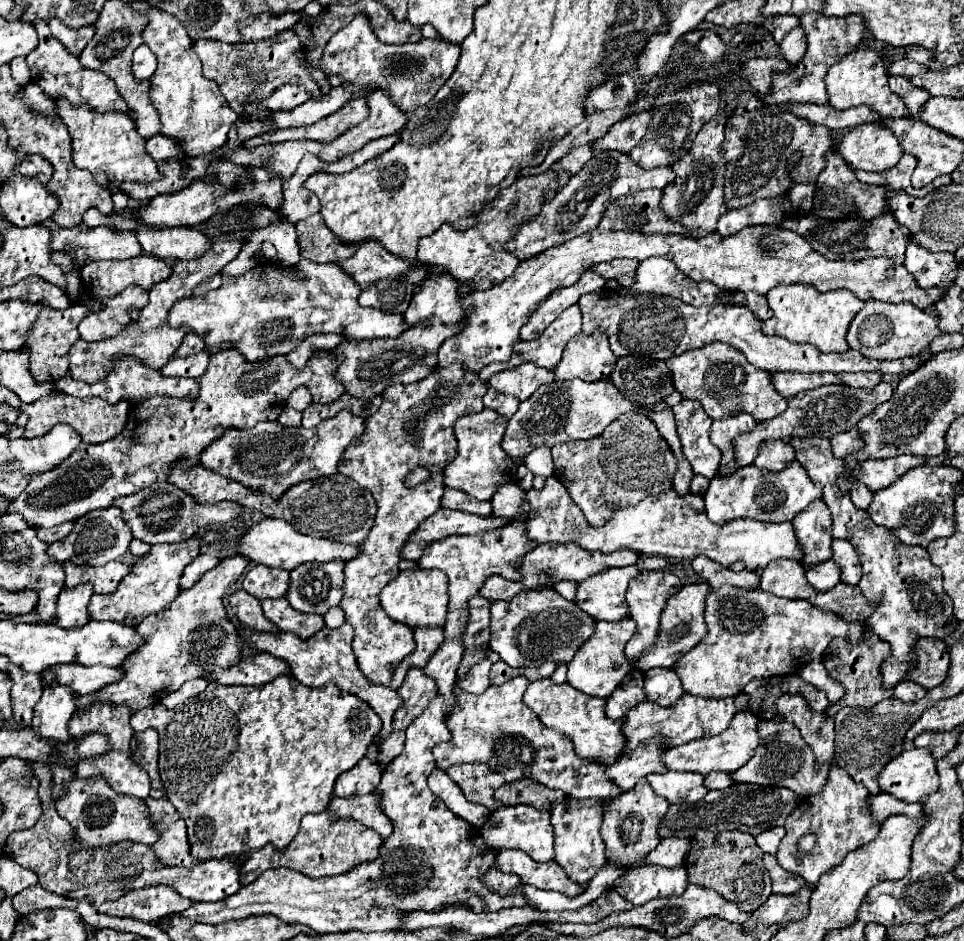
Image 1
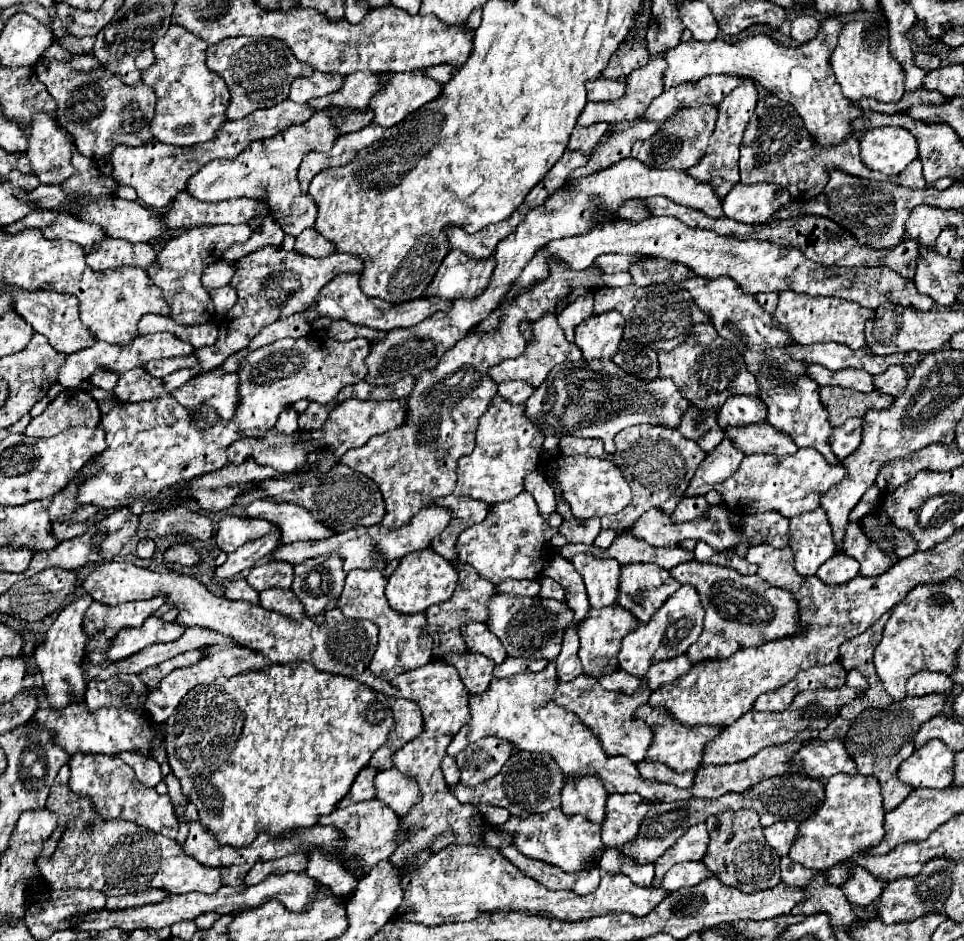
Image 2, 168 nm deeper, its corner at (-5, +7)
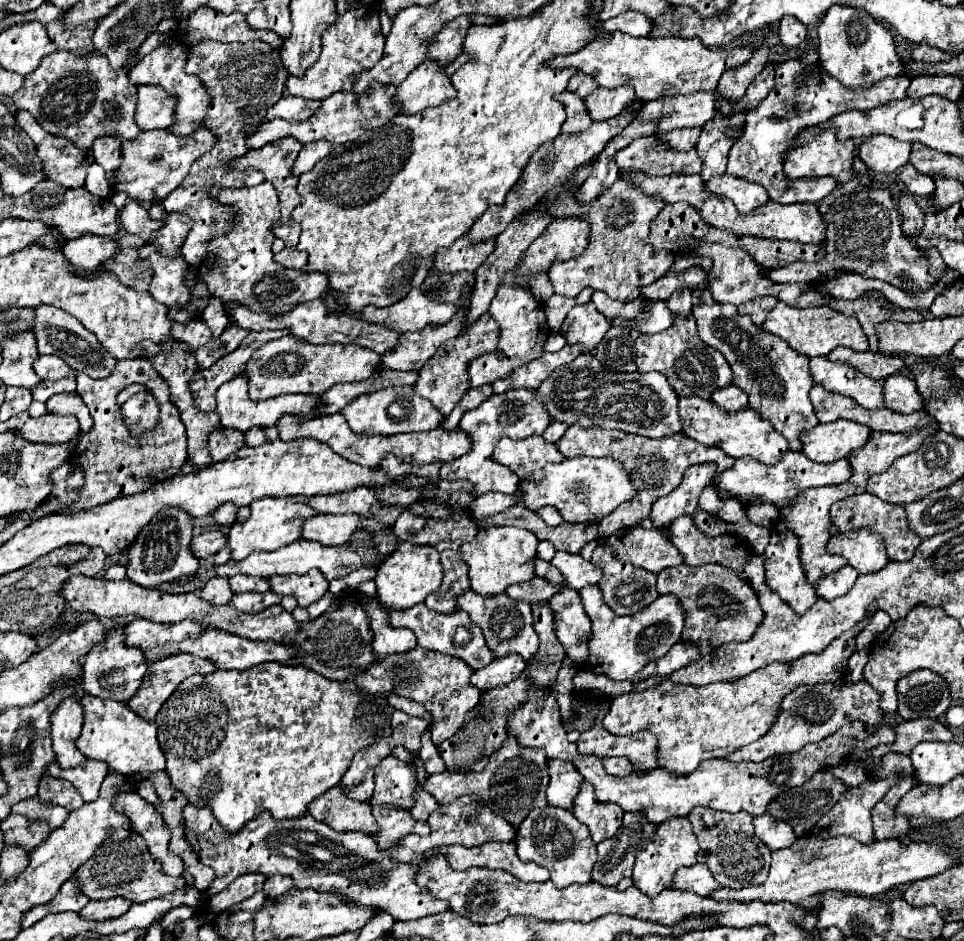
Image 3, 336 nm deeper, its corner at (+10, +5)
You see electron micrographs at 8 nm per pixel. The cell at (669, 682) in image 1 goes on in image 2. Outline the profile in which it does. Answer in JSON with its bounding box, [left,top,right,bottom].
[645,655,693,691]

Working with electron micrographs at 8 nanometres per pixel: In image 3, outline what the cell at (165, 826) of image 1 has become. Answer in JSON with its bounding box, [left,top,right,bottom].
[182,805,450,921]

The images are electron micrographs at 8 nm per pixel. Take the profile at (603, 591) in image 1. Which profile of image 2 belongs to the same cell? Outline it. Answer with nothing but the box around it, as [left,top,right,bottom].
[571,553,621,609]

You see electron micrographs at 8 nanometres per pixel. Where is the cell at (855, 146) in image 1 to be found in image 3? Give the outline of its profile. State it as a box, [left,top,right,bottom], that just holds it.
[858,135,910,173]

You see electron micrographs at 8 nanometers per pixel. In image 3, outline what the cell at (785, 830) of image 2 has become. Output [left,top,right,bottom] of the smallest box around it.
[754,813,796,851]

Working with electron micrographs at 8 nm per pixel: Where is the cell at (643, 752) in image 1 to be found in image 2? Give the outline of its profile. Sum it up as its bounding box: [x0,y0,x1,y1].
[635,703,725,773]

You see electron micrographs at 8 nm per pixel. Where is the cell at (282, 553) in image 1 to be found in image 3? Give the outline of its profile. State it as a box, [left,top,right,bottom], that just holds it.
[190,529,228,559]

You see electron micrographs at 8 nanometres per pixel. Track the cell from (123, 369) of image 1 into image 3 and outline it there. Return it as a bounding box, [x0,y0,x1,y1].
[216,375,320,431]

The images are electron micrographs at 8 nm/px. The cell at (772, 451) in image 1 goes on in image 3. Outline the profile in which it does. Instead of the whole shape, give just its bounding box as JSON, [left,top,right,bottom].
[678,397,788,465]

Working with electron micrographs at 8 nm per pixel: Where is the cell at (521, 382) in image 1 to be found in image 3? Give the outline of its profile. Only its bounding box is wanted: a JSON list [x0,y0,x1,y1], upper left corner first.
[468,287,548,387]

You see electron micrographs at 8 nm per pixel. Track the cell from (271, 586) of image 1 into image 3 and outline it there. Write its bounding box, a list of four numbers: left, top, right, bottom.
[230,575,270,593]

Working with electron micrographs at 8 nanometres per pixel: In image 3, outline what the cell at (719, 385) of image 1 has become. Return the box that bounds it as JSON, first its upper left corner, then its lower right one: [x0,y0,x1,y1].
[636,289,732,399]

